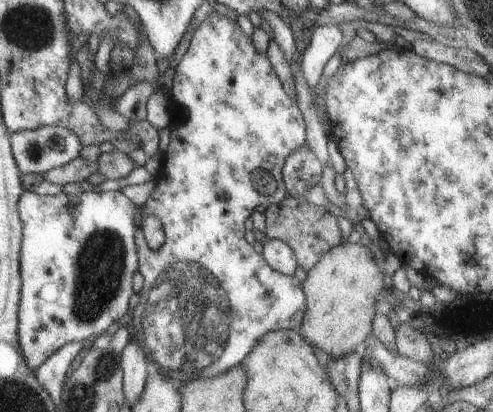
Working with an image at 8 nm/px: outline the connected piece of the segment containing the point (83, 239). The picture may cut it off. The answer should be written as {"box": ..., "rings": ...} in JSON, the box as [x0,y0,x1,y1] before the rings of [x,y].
{"box":[19,190,166,370],"rings":[[[63,190],[56,195],[39,195],[33,191],[25,191],[19,203],[20,216],[24,222],[24,239],[22,240],[22,303],[20,304],[20,325],[19,336],[22,344],[23,354],[32,369],[37,370],[46,360],[50,359],[58,350],[61,350],[70,342],[86,341],[91,342],[95,337],[107,332],[111,332],[117,325],[125,323],[129,315],[129,300],[133,293],[138,294],[144,287],[144,277],[140,270],[140,260],[138,255],[138,243],[136,240],[137,231],[140,229],[147,244],[152,250],[158,249],[166,240],[162,220],[157,216],[143,214],[143,206],[135,204],[122,190],[107,191],[102,193],[85,192],[80,195],[69,196]]]}

